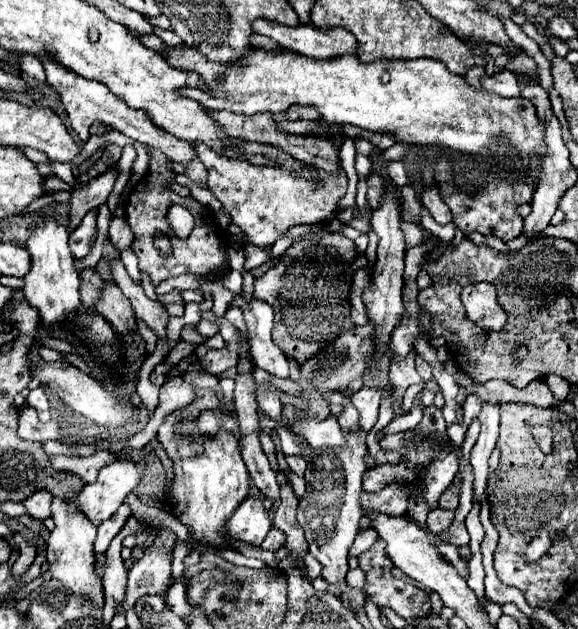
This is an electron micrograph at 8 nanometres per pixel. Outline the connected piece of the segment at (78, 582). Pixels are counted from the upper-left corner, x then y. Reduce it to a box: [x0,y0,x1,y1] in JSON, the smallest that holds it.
[47,498,103,604]

